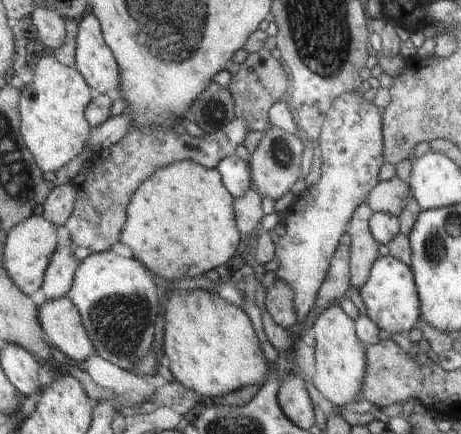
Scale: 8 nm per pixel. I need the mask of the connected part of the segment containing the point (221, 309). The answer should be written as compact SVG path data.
M180 290L168 291L167 302L164 304L165 324L165 363L180 384L193 391L201 400L219 401L227 394L245 388L245 386L257 386L261 388L267 382L267 376L271 374L271 366L267 366L269 360L265 360L257 334L247 318L247 314L241 308L221 300L219 296L207 294L204 290Z

